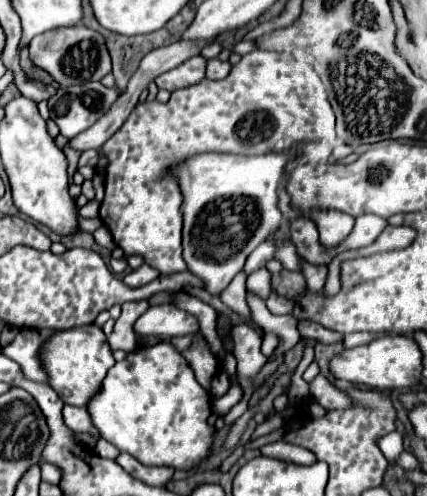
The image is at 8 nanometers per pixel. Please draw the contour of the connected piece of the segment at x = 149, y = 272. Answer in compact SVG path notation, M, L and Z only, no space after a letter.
M146 263L142 265L142 267L138 267L136 271L130 271L122 281L124 281L124 285L128 285L128 287L132 287L132 289L136 289L136 287L142 287L142 285L146 285L146 283L150 283L152 279L156 279L160 273L156 271L156 269L152 269L152 267L148 267Z

